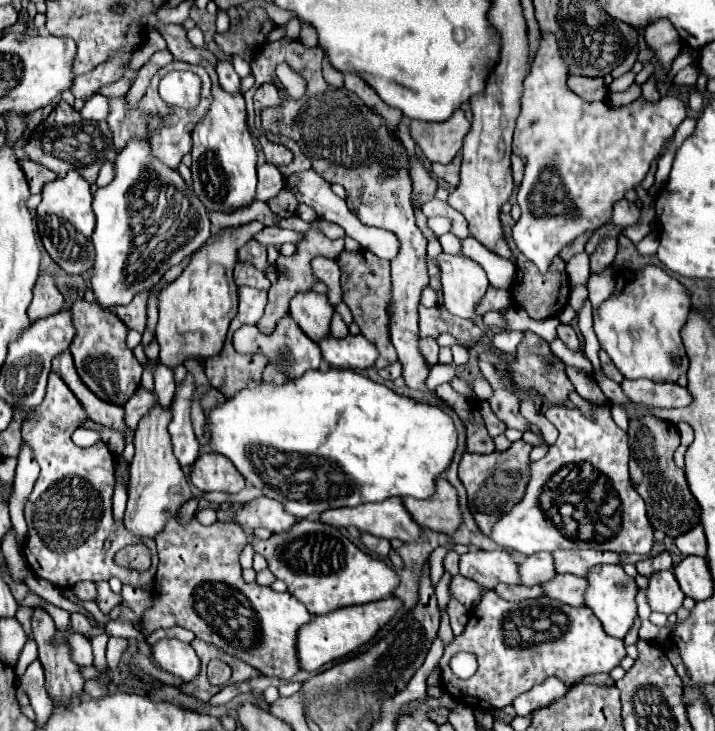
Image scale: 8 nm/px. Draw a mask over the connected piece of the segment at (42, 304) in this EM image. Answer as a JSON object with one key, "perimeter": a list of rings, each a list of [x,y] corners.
{"perimeter":[[[40,273],[34,285],[34,299],[28,307],[28,317],[30,321],[36,321],[40,317],[48,317],[56,311],[60,311],[64,303],[64,295],[58,291],[52,275]]]}

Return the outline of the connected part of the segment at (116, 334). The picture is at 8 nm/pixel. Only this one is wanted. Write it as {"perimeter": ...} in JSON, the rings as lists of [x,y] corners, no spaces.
{"perimeter":[[[76,299],[70,311],[76,329],[76,335],[70,343],[70,353],[74,357],[80,379],[102,401],[124,405],[140,387],[140,377],[144,371],[134,353],[126,347],[128,327],[122,329],[122,321],[116,313],[104,311],[102,307],[96,307],[96,303],[88,303],[86,299]]]}

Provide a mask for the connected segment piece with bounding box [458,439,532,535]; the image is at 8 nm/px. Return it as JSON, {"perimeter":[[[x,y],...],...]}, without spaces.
{"perimeter":[[[516,441],[512,447],[504,453],[490,453],[490,455],[478,455],[478,453],[464,453],[460,467],[458,467],[458,477],[462,485],[466,487],[468,493],[468,507],[470,513],[478,525],[478,529],[488,535],[492,531],[492,523],[504,515],[510,507],[514,507],[522,495],[524,487],[528,483],[528,467],[530,467],[530,455],[532,445],[526,441]]]}

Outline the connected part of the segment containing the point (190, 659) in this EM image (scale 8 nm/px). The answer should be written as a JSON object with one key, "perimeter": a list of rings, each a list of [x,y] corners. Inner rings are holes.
{"perimeter":[[[164,639],[152,645],[152,655],[154,655],[154,661],[164,671],[172,673],[184,683],[194,681],[200,675],[200,659],[188,643],[182,643],[176,639]]]}

